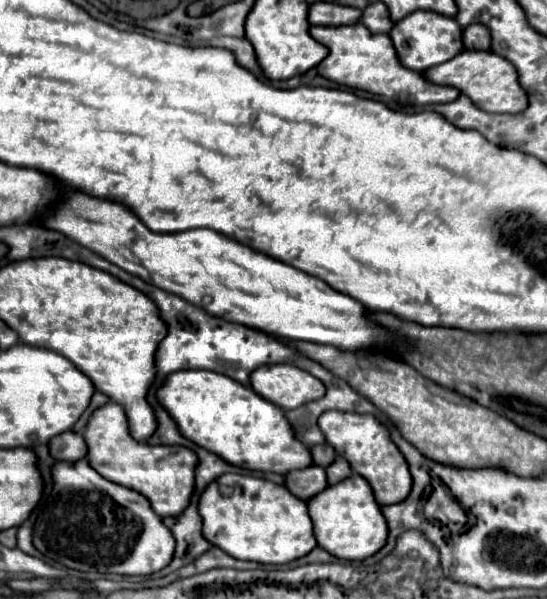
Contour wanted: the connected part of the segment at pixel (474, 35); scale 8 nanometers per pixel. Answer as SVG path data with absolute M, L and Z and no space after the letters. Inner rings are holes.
M475 23L463 31L465 49L489 49L491 47L491 33L483 25Z

